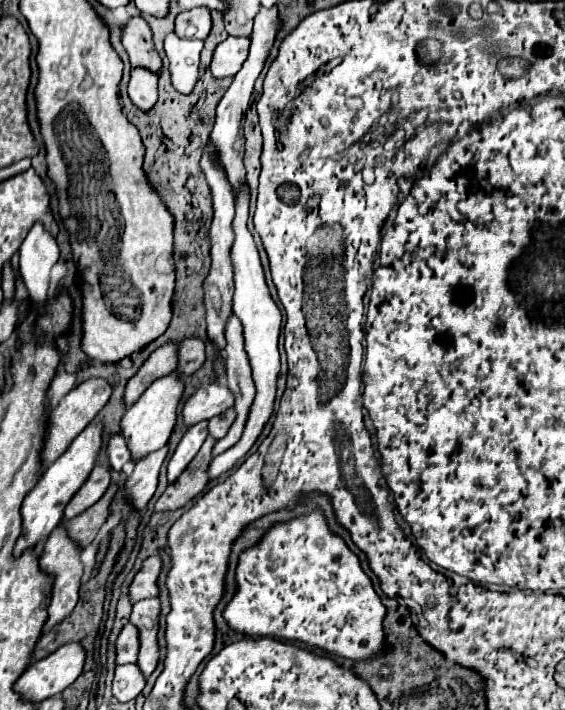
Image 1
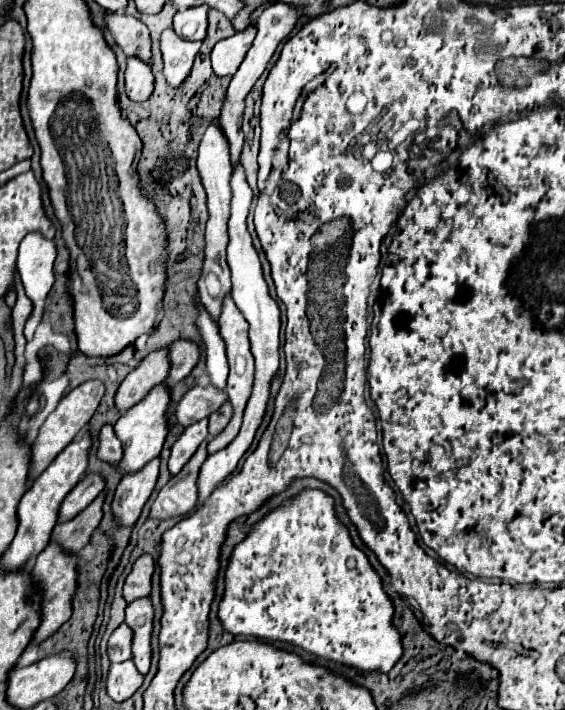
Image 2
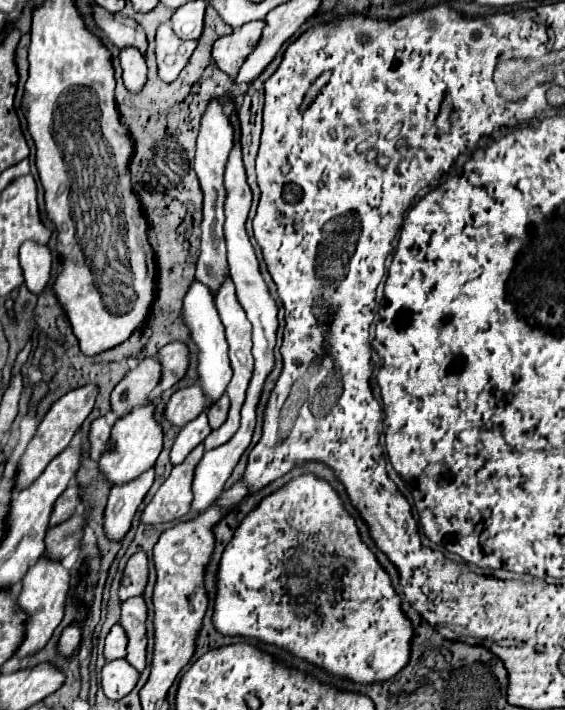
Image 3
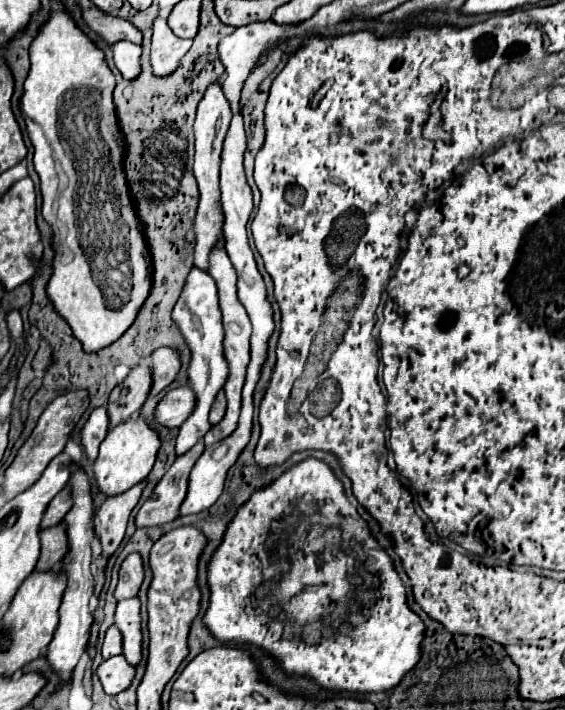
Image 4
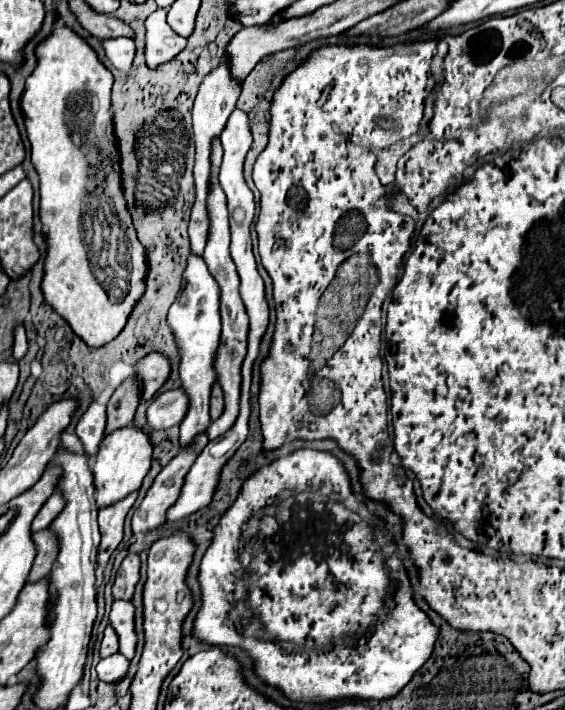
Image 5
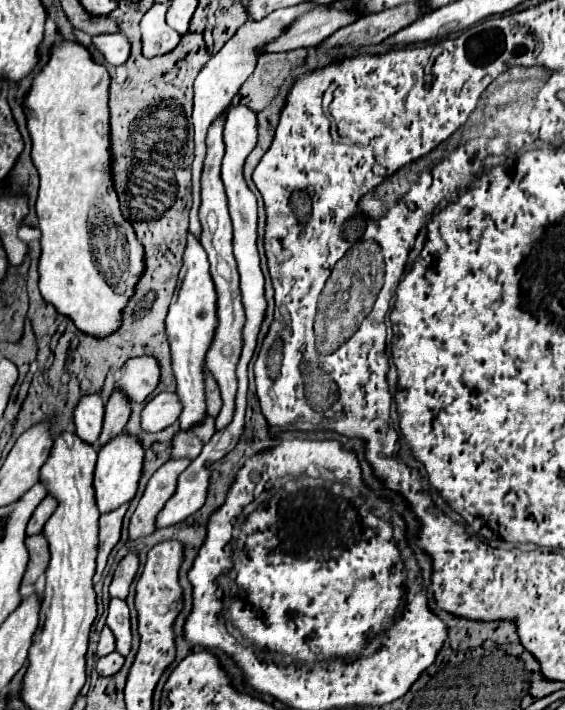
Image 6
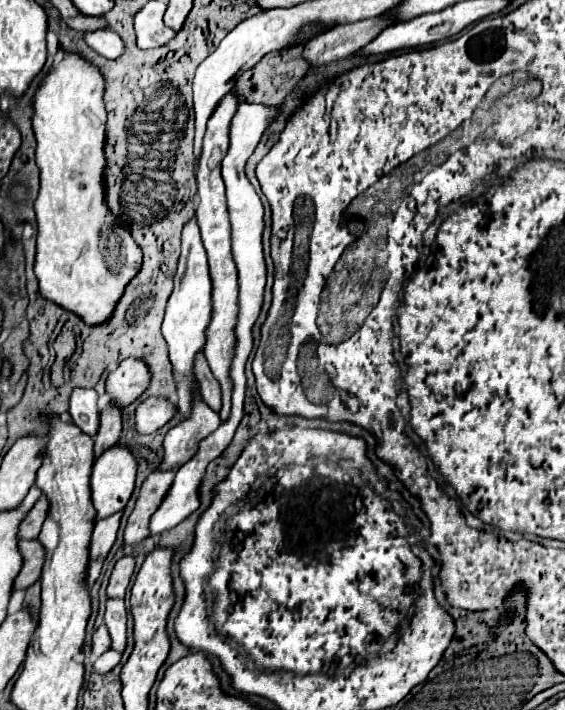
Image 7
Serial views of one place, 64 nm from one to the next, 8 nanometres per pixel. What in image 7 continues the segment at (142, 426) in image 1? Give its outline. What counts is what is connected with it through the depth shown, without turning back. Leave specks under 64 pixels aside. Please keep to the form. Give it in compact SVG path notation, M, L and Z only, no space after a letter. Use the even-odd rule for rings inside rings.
M116 444L100 456L92 466L90 490L96 520L104 520L120 512L134 492L136 460L128 448Z

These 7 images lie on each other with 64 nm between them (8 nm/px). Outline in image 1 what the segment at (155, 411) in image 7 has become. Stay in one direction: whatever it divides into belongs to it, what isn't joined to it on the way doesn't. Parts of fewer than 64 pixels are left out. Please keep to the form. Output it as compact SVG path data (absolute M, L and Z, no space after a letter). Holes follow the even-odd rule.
M212 382L208 388L198 388L184 404L182 418L186 426L194 426L200 420L210 420L212 416L222 414L234 404L234 396L226 386Z

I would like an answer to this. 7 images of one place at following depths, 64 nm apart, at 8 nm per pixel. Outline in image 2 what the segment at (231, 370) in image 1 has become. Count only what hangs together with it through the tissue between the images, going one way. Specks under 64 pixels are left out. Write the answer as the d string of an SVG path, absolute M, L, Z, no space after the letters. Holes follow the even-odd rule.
M232 294L224 296L218 324L220 324L220 334L222 334L222 338L226 342L226 356L228 356L228 364L230 364L230 376L228 376L226 394L228 394L228 398L232 402L234 414L232 414L232 420L228 422L228 428L224 428L224 432L220 432L220 436L214 436L208 442L208 454L226 448L236 438L236 434L240 430L240 424L242 424L242 412L244 412L244 406L246 406L250 390L252 390L252 378L254 378L254 356L252 356L250 344L248 344L248 322L244 320L244 316L240 316L240 310L236 310Z

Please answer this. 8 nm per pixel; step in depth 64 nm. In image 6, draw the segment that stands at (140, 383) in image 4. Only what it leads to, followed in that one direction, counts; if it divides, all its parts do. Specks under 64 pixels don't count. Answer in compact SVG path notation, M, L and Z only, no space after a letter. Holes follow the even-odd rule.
M112 392L110 400L106 402L106 412L104 412L104 426L98 438L98 448L106 444L106 440L116 438L122 434L124 424L128 422L130 416L130 404L122 392Z

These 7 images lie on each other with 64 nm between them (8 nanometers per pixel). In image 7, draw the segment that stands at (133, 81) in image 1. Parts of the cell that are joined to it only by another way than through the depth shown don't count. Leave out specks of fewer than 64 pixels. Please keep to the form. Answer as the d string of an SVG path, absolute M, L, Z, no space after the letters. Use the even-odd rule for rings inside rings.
M100 28L100 32L84 32L82 36L84 36L86 44L104 58L114 60L124 52L124 44L122 44L120 36L108 28Z

